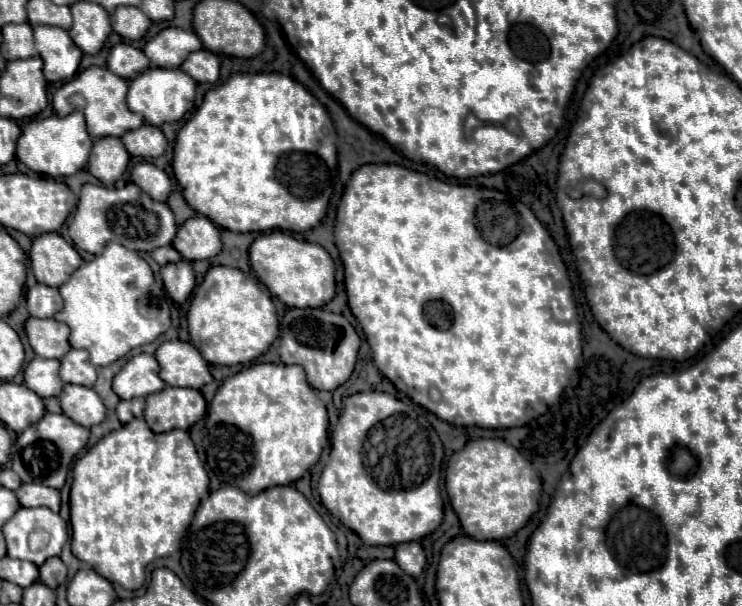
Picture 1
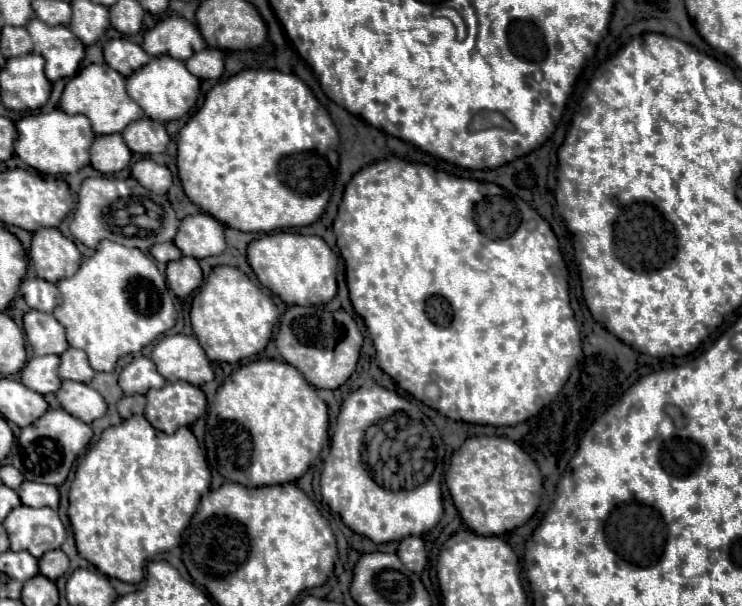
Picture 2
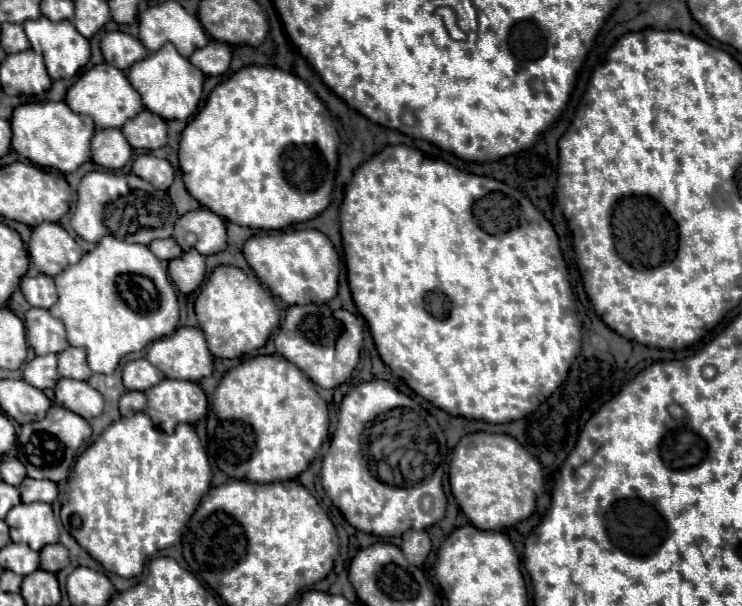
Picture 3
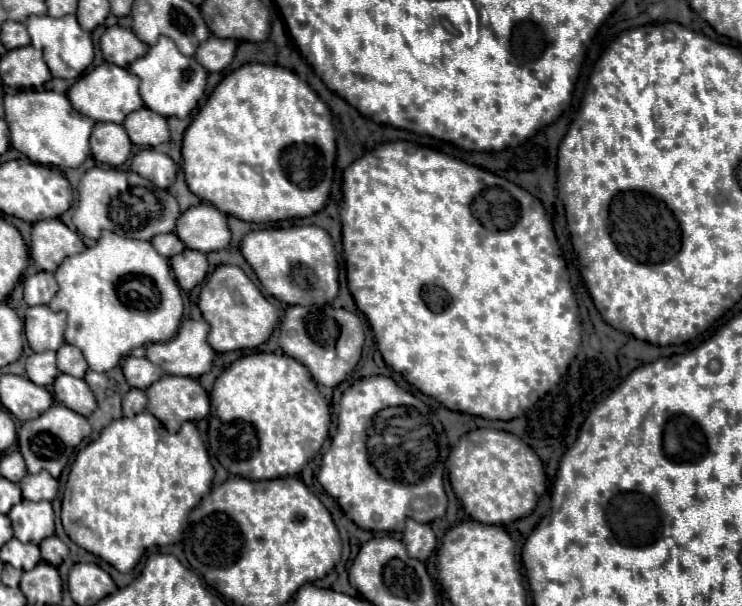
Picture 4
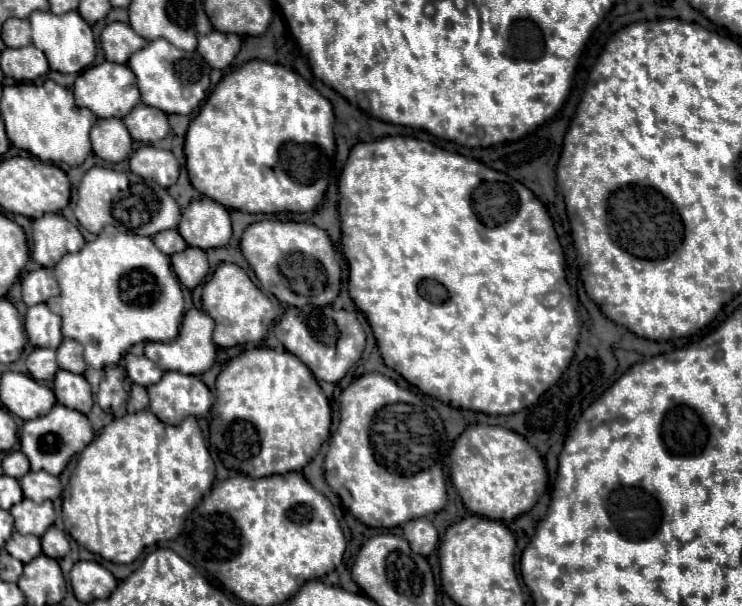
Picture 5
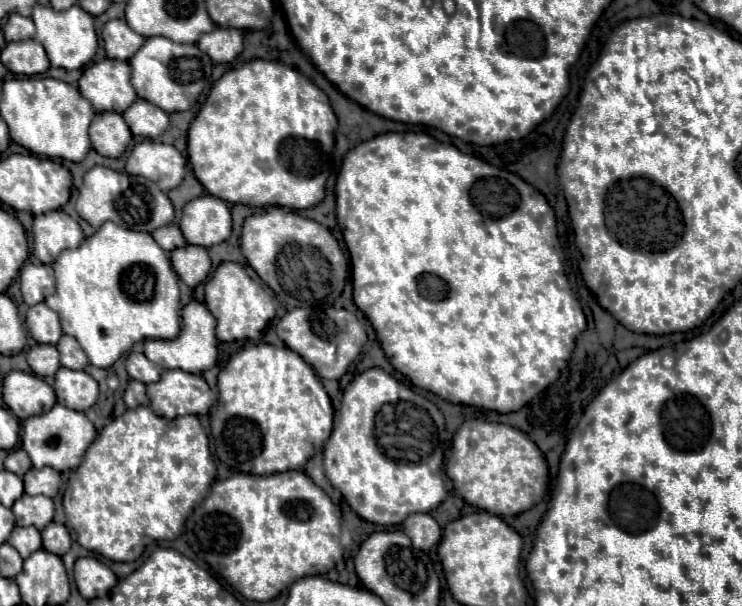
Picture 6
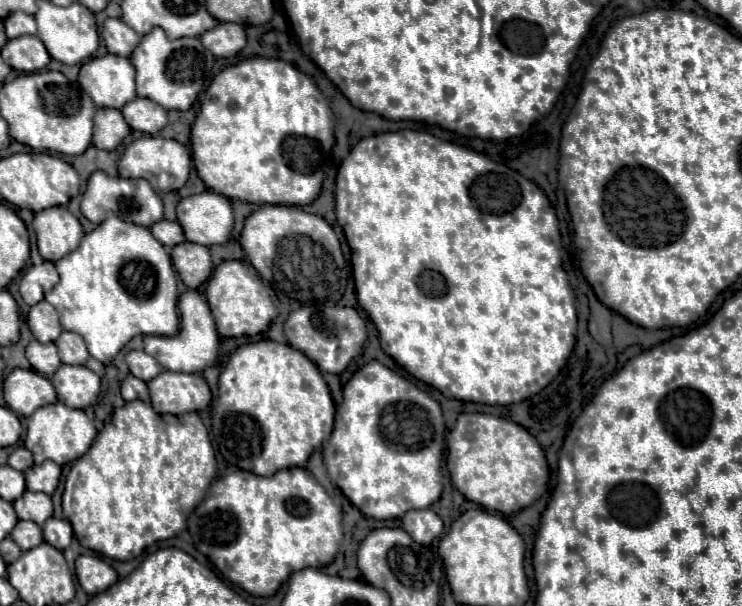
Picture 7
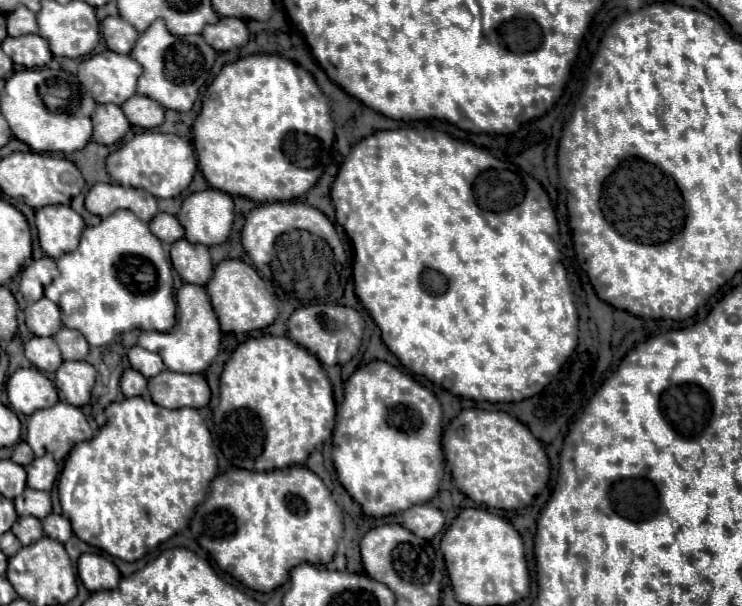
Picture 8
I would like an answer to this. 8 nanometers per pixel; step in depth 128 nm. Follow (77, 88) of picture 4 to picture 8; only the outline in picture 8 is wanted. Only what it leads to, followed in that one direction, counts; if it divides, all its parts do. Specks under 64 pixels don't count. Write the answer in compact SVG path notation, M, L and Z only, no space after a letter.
M104 50L78 66L78 80L92 92L96 104L124 104L136 94L136 80L142 68L130 56Z

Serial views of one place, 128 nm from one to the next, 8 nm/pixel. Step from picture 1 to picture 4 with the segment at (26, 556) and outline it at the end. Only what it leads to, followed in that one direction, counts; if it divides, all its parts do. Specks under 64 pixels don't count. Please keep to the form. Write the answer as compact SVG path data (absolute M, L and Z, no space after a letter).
M22 500L8 512L8 518L12 520L14 538L18 538L24 544L40 544L44 538L54 534L54 510L52 504L46 500Z

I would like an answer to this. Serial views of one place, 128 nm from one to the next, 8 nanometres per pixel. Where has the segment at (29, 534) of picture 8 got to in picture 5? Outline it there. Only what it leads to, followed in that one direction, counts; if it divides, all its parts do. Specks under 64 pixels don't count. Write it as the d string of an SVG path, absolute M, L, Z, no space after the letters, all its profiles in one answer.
M18 532L12 534L12 538L10 538L8 544L4 546L4 550L6 550L12 558L20 560L22 564L28 564L32 558L36 558L36 556L42 554L42 552L40 552L40 538L36 538L36 536L22 536L22 534L18 534Z

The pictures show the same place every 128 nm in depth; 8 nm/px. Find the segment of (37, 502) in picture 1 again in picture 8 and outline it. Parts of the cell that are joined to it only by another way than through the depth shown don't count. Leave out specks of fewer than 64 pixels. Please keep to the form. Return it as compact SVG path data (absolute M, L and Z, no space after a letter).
M42 456L36 458L32 464L28 464L26 472L28 472L28 486L32 490L50 492L58 476L58 464L52 460L52 456Z

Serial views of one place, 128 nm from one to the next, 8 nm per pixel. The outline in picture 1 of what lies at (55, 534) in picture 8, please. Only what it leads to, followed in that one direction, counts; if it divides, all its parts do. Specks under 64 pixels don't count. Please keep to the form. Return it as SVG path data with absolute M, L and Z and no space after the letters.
M52 558L52 560L46 560L42 566L40 566L40 582L46 584L48 588L56 590L62 582L66 582L66 566L60 558Z

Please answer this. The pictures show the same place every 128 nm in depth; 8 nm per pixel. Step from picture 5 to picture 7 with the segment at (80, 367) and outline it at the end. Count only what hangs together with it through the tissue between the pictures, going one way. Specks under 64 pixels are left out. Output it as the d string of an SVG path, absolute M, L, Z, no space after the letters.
M62 332L60 338L56 340L56 346L58 346L58 352L60 352L60 360L64 364L80 366L80 364L84 364L90 358L88 350L86 350L86 344L84 344L80 334Z

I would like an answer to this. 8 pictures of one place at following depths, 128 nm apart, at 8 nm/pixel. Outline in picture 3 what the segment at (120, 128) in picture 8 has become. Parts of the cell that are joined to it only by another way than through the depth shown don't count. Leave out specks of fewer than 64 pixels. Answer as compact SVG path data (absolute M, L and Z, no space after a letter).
M118 128L96 130L92 138L92 160L108 170L120 170L132 158L132 148Z

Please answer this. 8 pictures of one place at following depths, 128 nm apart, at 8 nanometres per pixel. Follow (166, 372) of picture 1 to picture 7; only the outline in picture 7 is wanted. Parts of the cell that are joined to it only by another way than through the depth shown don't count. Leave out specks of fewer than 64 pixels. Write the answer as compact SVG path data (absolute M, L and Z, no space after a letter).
M188 290L180 296L180 332L176 336L144 336L144 352L148 352L158 364L172 372L202 372L212 366L218 356L218 332L212 320L212 312L204 296L196 290Z

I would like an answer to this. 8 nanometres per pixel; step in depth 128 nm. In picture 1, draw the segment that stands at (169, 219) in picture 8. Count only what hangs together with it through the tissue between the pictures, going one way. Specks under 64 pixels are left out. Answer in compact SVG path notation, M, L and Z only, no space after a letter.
M162 246L162 248L156 248L154 252L152 252L152 258L160 264L160 266L164 266L164 264L170 264L170 262L180 262L182 260L182 256L172 248L172 246Z

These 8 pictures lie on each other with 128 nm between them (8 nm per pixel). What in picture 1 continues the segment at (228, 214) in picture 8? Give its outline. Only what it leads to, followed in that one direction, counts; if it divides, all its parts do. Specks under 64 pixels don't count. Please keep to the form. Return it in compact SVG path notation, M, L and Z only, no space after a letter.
M206 216L188 218L180 228L172 242L172 246L182 254L184 260L206 260L220 252L220 228L212 224Z

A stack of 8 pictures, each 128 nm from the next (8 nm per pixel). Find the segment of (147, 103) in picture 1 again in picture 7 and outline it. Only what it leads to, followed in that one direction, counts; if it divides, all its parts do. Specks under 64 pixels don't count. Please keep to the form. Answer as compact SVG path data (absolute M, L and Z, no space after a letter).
M154 28L150 34L142 36L142 42L132 52L130 62L136 68L138 96L150 98L166 110L188 110L214 66L214 56L200 44L198 38L168 40L162 28Z

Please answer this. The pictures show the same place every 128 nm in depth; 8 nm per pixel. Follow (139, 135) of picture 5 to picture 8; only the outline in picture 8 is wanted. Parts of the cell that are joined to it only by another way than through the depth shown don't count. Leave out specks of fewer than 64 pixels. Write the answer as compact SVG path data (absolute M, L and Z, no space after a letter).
M140 94L132 96L122 104L122 110L132 126L156 128L164 122L164 108L148 96L140 96Z

